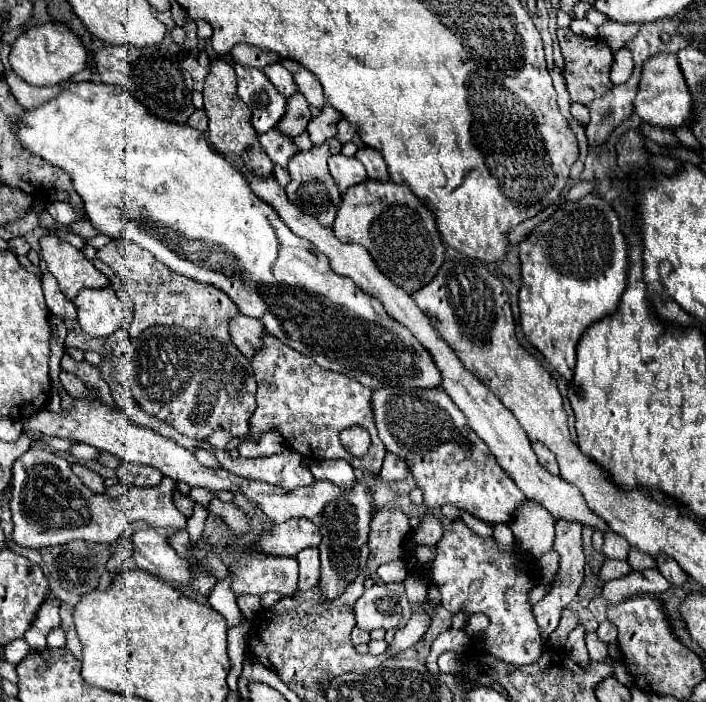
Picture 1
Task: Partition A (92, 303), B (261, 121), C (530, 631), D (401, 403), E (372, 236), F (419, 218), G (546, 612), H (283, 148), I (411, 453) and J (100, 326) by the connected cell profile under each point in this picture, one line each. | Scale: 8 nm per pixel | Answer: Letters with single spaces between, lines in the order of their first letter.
A J
B
C
D I
E F
G
H

